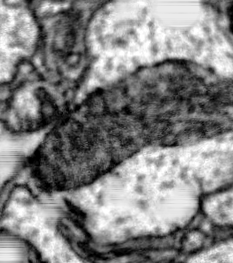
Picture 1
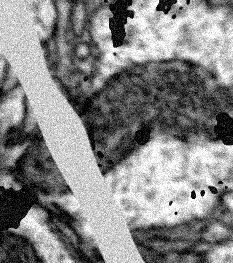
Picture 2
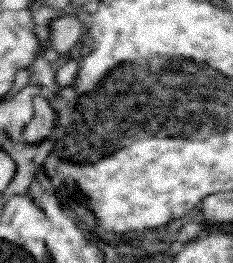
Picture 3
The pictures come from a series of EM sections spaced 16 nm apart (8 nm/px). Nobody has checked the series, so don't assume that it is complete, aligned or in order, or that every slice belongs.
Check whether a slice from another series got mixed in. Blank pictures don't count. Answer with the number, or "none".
none

